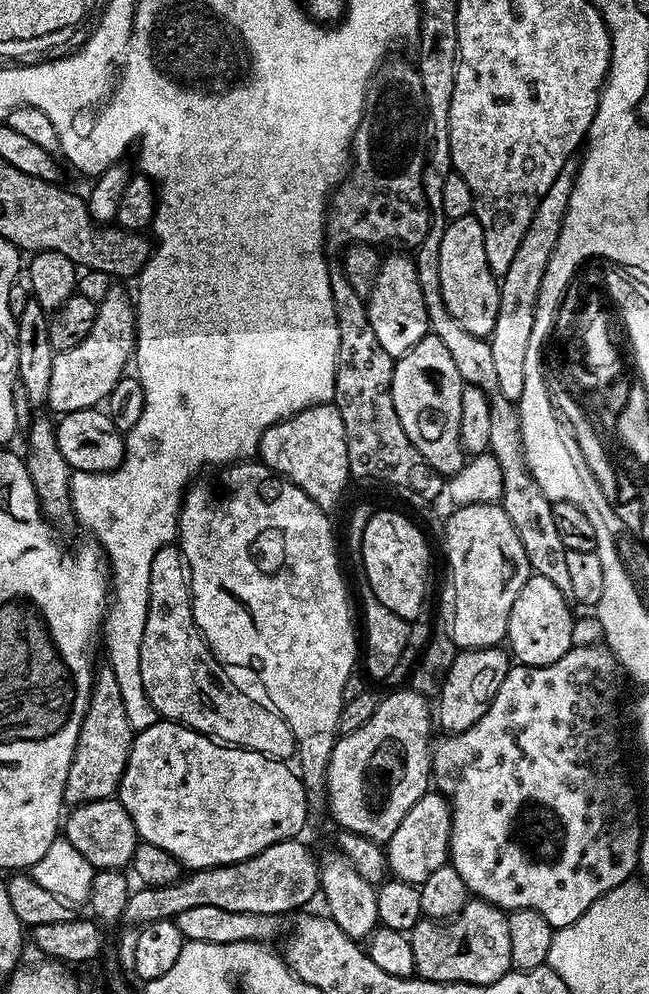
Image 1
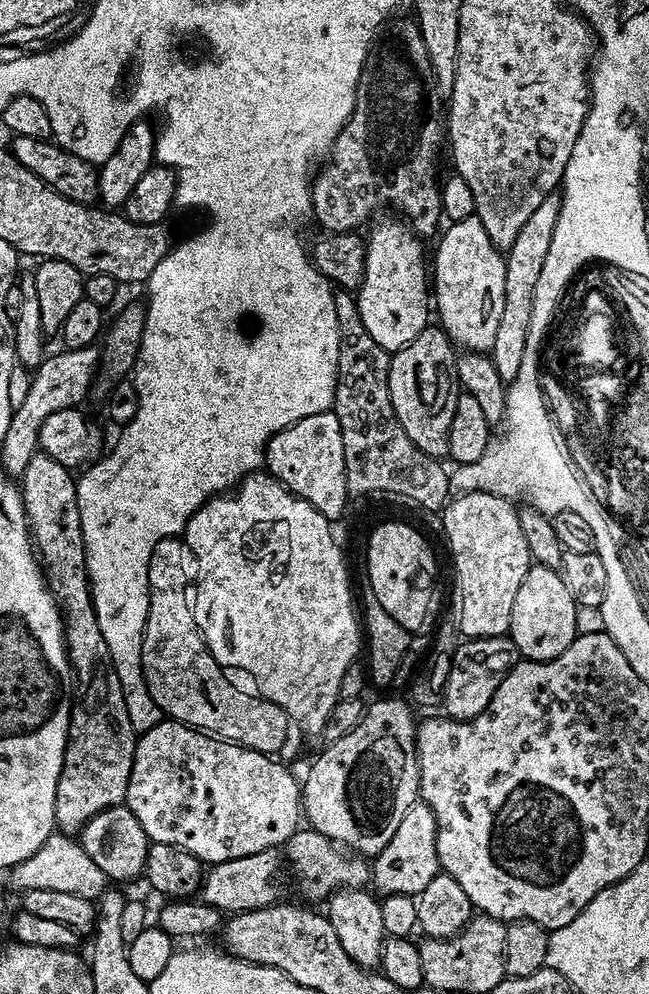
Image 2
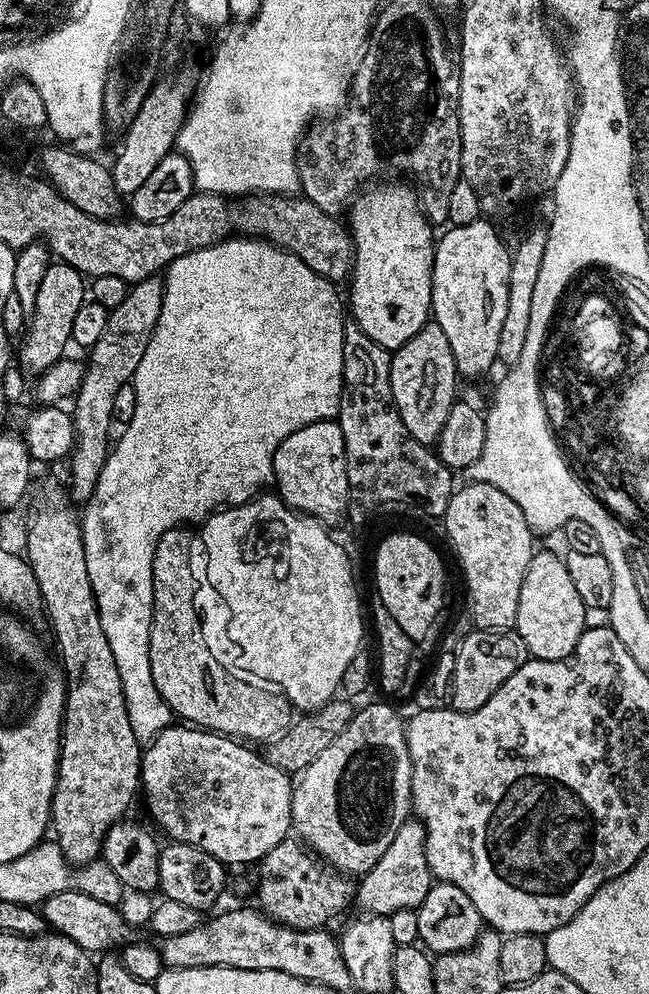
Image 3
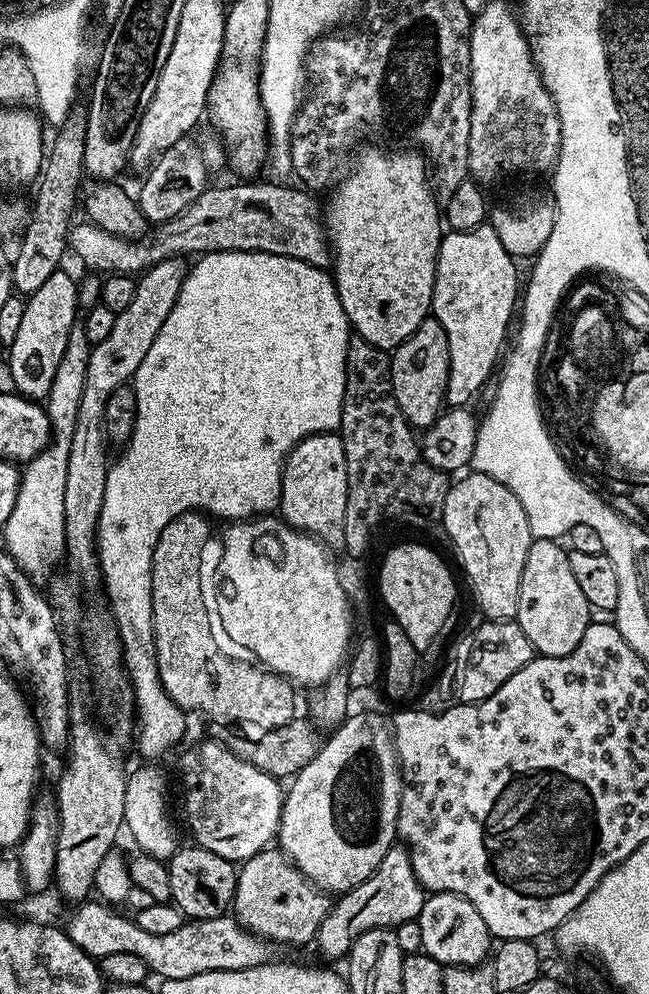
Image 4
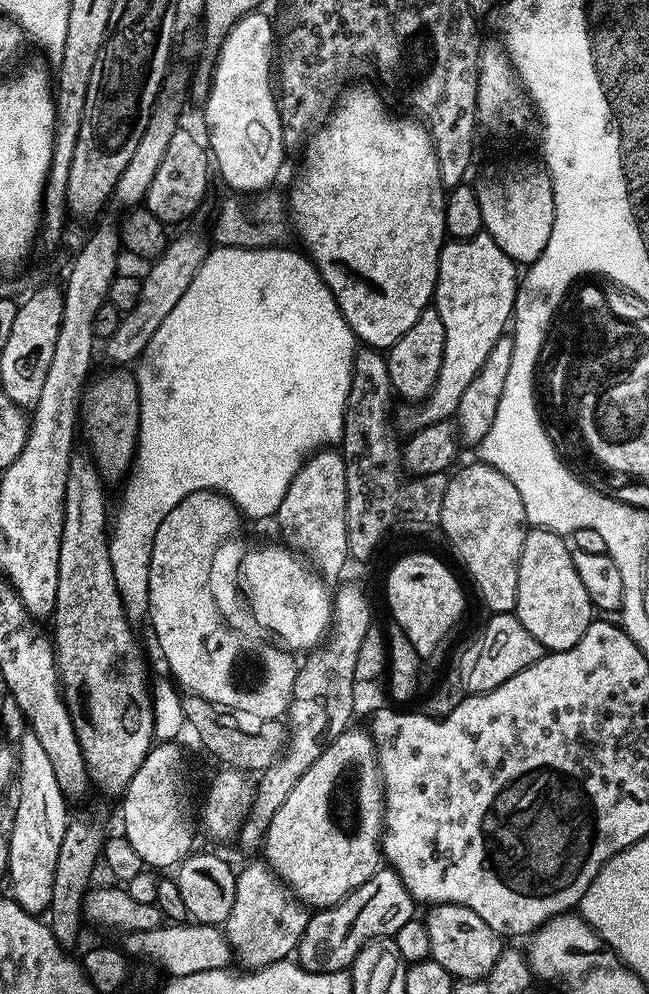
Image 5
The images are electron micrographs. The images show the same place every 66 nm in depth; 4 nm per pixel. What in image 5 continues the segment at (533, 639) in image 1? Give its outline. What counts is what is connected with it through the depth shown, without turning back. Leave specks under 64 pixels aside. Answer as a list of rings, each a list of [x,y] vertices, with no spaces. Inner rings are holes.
[[[529,527],[524,534],[518,562],[518,598],[515,616],[538,638],[548,652],[570,650],[586,634],[594,619],[590,594],[582,587],[569,541],[548,528]]]

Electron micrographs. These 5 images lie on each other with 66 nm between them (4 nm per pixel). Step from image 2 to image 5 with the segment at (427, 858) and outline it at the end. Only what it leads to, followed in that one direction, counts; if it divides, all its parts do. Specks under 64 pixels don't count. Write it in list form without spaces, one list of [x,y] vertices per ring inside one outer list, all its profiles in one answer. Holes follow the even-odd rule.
[[[390,866],[377,868],[365,884],[358,886],[334,906],[313,911],[308,917],[306,934],[294,953],[301,968],[308,972],[342,972],[351,969],[361,950],[371,940],[395,937],[406,922],[417,915],[417,901],[406,890],[402,878]]]

